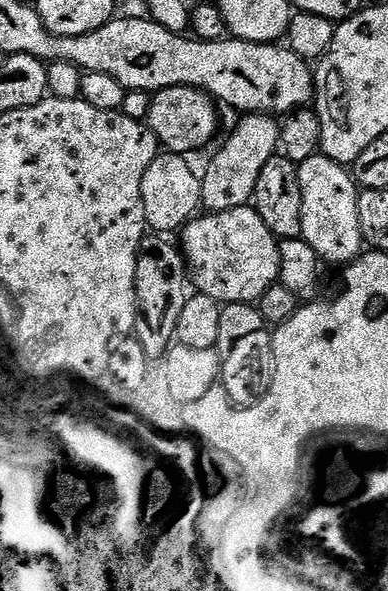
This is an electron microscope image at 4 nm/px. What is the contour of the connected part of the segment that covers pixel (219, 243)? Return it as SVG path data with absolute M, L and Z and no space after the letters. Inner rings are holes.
M252 206L205 213L185 224L179 235L192 286L219 304L251 303L279 280L279 240Z

